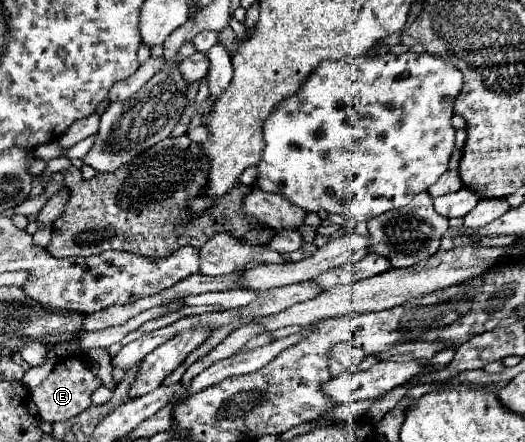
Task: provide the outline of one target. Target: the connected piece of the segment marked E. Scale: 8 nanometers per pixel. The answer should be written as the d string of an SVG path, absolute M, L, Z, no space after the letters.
M68 357L66 363L62 363L62 367L58 367L58 371L52 371L38 389L32 391L32 399L38 407L38 415L44 421L64 421L70 419L78 413L82 413L84 409L90 407L90 395L92 391L100 387L100 381L92 375L90 367L86 361L82 361L82 357Z

